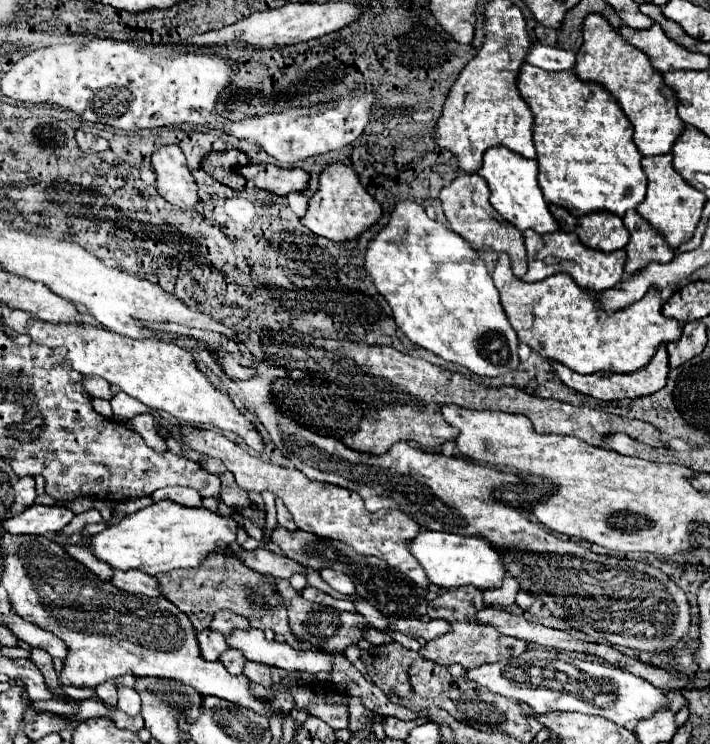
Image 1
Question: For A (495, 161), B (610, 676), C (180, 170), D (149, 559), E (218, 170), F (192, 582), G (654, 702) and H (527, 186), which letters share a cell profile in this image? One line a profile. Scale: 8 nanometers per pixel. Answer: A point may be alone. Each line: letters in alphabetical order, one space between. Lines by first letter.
A H
B G
C
D
E
F

